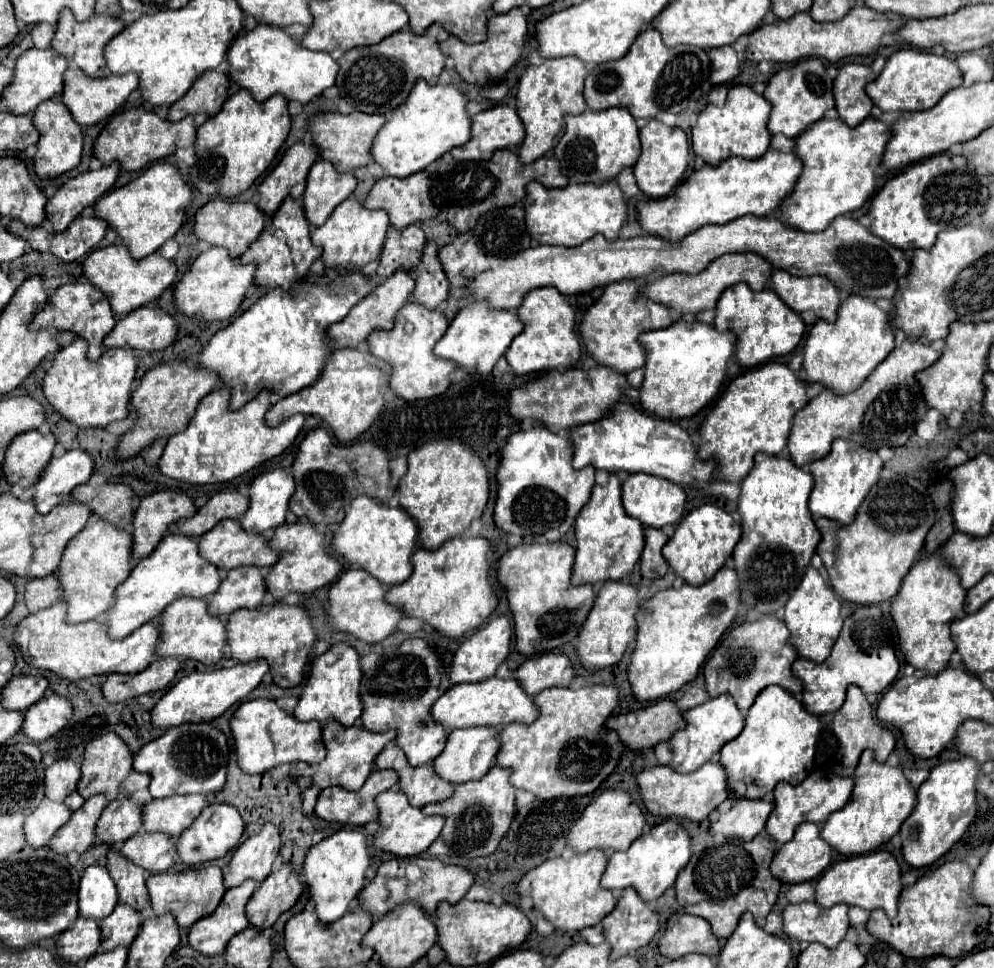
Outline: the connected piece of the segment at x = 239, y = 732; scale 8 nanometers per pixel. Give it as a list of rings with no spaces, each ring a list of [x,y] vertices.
[[[253,699],[237,707],[231,717],[231,735],[237,753],[237,763],[243,773],[265,773],[281,763],[303,761],[307,765],[319,765],[325,759],[325,747],[321,741],[321,725],[317,721],[301,723],[293,715],[285,713],[271,699]]]

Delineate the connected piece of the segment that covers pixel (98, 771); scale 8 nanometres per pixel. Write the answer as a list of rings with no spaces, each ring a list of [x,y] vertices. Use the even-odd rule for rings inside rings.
[[[101,735],[99,739],[93,739],[85,747],[85,755],[83,755],[83,763],[81,763],[81,777],[77,783],[77,793],[83,799],[89,799],[89,797],[101,793],[107,797],[107,801],[113,801],[119,795],[131,797],[135,791],[139,791],[147,785],[149,785],[149,775],[137,773],[133,769],[133,755],[131,755],[129,747],[125,747],[125,743],[117,735]]]

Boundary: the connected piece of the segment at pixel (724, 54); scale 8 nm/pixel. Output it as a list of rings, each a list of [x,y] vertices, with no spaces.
[[[717,47],[717,49],[709,49],[707,51],[709,59],[711,59],[711,75],[709,81],[713,85],[731,81],[739,75],[739,57],[735,53],[733,47]]]

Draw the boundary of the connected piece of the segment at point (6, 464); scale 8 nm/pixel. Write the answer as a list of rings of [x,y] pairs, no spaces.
[[[29,431],[23,435],[17,435],[9,449],[5,451],[3,461],[3,475],[9,485],[21,485],[31,487],[35,485],[35,479],[39,479],[43,467],[51,459],[51,451],[55,447],[55,437],[41,435],[39,431]]]

